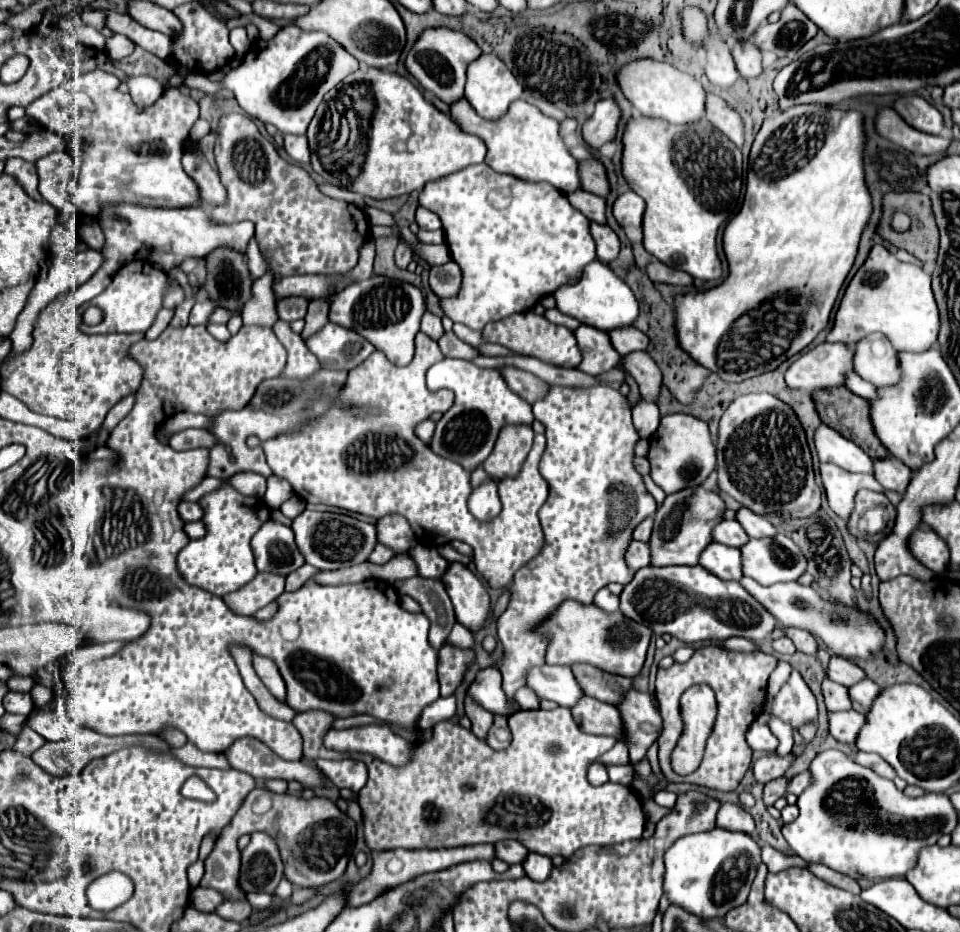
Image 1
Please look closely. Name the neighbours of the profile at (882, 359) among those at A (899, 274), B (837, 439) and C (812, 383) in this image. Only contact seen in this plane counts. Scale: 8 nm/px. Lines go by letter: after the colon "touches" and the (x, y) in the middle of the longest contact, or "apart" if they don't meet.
A: touches (881, 333)
B: apart
C: touches (853, 358)

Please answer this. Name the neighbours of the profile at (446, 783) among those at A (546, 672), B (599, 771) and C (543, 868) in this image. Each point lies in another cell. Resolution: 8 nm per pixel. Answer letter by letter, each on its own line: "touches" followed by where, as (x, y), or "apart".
A: touches (564, 706)
B: touches (589, 781)
C: touches (540, 853)

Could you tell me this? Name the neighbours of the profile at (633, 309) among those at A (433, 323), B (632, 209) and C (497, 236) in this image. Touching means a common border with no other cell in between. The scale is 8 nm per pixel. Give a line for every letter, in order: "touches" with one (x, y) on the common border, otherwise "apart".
A: apart
B: apart
C: touches (578, 281)

